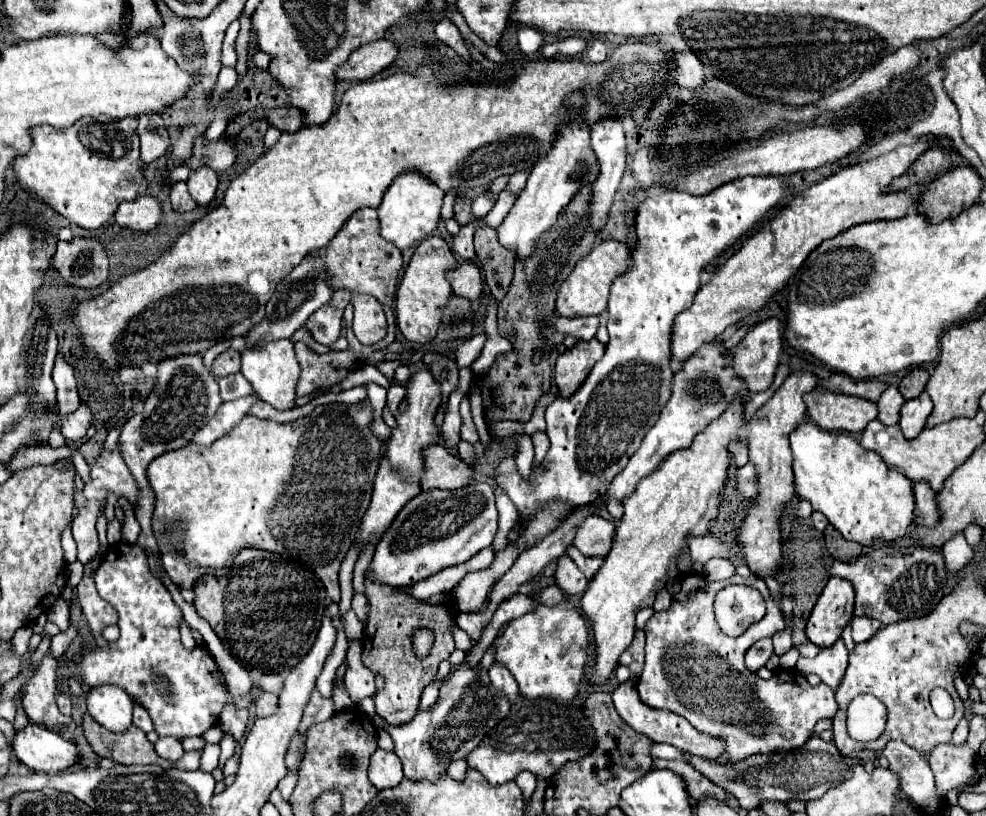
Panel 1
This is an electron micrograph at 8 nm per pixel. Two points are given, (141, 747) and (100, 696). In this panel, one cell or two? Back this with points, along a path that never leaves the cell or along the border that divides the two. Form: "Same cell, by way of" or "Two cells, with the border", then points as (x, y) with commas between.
Two cells, with the border (87, 713), (101, 726), (104, 726), (111, 732), (126, 732), (127, 728), (130, 728), (132, 725)

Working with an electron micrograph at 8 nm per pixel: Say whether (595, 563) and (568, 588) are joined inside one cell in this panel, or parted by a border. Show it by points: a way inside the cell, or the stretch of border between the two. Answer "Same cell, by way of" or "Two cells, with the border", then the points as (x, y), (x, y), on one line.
Two cells, with the border (565, 554), (569, 555), (569, 558), (577, 564), (581, 572), (589, 579)

